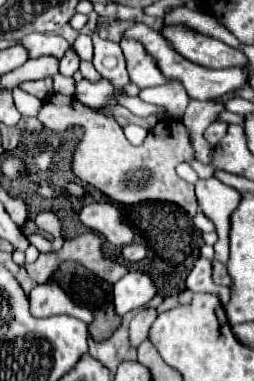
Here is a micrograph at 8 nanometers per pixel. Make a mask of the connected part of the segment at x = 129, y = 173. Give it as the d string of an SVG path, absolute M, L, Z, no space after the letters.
M55 93L55 97L47 97L43 99L43 105L37 113L37 119L43 125L81 125L83 127L83 139L75 145L73 155L71 155L71 169L75 173L75 177L79 177L81 181L93 185L95 189L99 189L107 199L115 201L115 203L139 203L139 201L169 201L175 203L179 207L183 207L189 215L195 215L199 205L195 199L195 187L187 181L183 181L177 173L175 167L181 161L187 161L193 157L193 149L185 131L185 125L181 123L181 119L177 117L167 117L161 119L147 135L145 143L139 147L131 147L131 143L125 139L121 125L113 119L113 115L105 113L113 107L113 103L109 103L103 109L93 109L85 103L81 103L77 97L67 97L67 95L59 95Z

